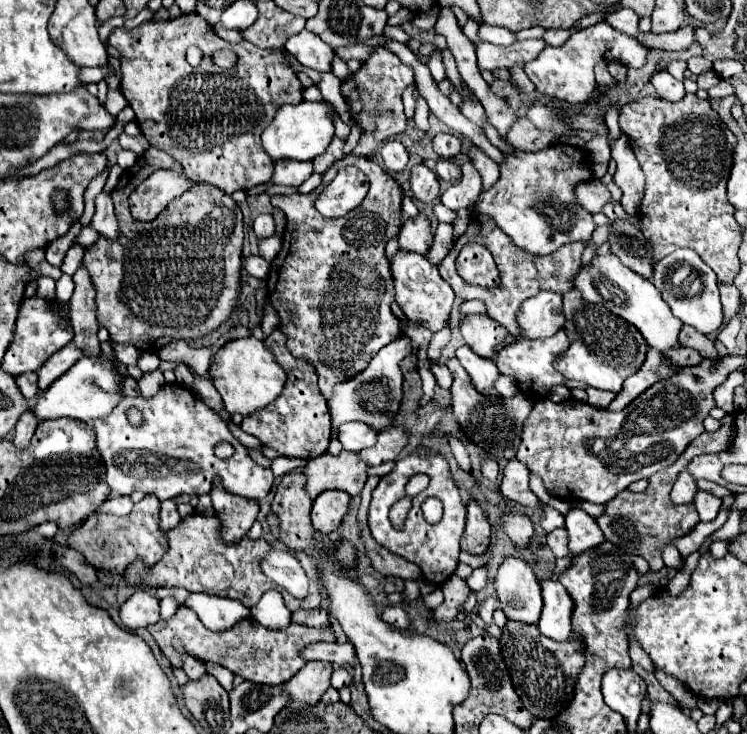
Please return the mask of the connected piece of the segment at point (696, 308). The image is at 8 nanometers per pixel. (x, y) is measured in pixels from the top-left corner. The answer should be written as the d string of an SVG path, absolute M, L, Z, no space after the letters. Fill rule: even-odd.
M678 249L670 255L666 255L662 261L658 261L654 265L654 277L652 283L658 287L658 291L662 293L664 301L670 305L670 311L674 317L678 317L684 325L694 327L698 333L704 335L712 335L716 333L722 325L724 325L724 313L722 313L722 303L720 303L720 293L718 293L718 283L716 283L716 273L690 249ZM688 263L692 269L696 269L696 277L694 281L686 281L680 287L672 285L672 273L682 265Z

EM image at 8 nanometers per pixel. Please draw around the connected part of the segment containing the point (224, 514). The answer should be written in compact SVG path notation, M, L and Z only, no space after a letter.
M220 483L214 485L210 497L216 509L216 517L220 519L222 541L228 545L240 541L258 517L258 503L228 493Z

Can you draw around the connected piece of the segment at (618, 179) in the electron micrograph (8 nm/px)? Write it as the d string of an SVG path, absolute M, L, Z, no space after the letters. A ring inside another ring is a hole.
M622 133L612 143L612 159L618 163L614 173L614 183L622 189L622 207L628 215L640 215L640 197L644 195L644 173L640 173L640 165L628 147L628 137Z

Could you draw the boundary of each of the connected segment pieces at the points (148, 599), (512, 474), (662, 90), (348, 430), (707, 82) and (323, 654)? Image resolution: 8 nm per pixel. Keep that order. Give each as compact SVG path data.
M138 589L122 607L120 619L128 629L148 627L160 621L160 601L144 589Z
M518 459L508 461L508 465L502 471L504 489L502 489L502 483L500 483L500 491L508 499L512 499L512 501L516 501L516 503L520 503L524 507L542 508L543 503L528 487L528 475L530 475L530 471Z
M666 71L654 73L652 79L650 79L650 83L654 85L658 97L664 99L664 101L676 103L676 101L680 101L680 99L686 95L684 85L682 85L680 81L676 81L676 79L674 79L670 73L666 73Z
M344 423L338 429L338 441L346 451L354 451L354 453L376 445L376 437L378 431L364 423Z
M710 70L698 75L696 83L699 89L708 90L712 86L715 86L719 80L720 77L716 75L716 72L714 70Z
M318 641L318 643L310 643L306 645L302 651L304 661L328 661L328 663L336 663L336 665L352 665L356 659L356 651L352 643L326 643L326 641Z

